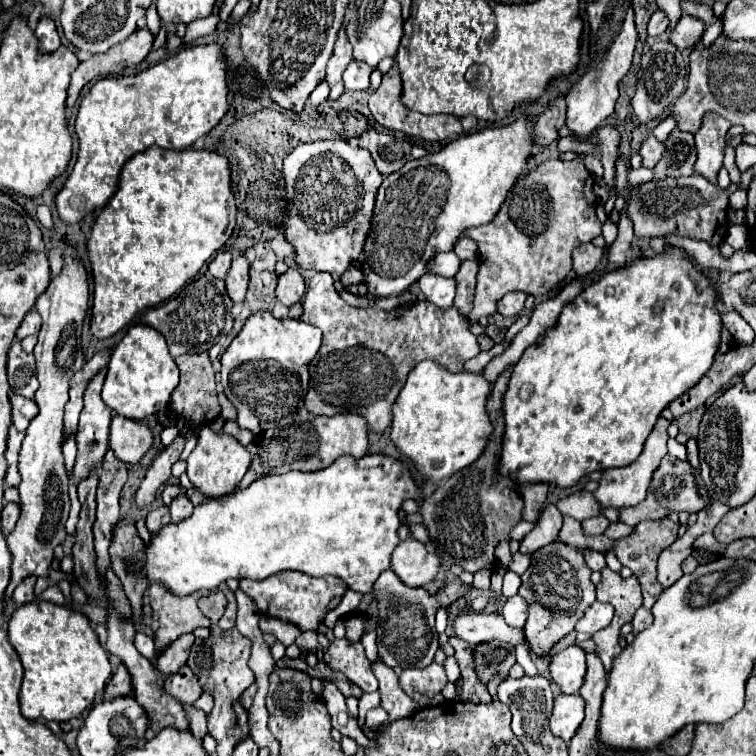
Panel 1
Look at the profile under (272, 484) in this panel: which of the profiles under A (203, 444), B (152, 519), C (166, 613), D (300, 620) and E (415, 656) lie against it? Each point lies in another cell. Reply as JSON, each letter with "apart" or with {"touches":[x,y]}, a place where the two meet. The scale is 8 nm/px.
{"A":{"touches":[221,495]},"B":{"touches":[161,527]},"C":{"touches":[170,591]},"D":{"touches":[297,571]},"E":{"touches":[378,577]}}

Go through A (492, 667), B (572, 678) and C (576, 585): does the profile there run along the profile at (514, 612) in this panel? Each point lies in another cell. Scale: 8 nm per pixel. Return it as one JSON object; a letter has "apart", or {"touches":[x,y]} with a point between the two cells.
{"A":"apart","B":"apart","C":{"touches":[528,608]}}

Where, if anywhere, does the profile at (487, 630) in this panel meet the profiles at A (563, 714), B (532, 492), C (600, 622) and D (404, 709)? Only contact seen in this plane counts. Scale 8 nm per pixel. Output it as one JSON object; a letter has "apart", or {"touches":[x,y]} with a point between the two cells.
{"A":"apart","B":"apart","C":"apart","D":"apart"}

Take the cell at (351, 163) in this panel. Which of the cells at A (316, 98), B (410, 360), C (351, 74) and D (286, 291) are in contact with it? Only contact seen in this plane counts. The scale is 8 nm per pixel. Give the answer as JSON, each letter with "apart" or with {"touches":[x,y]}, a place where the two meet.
{"A":"apart","B":{"touches":[325,271]},"C":"apart","D":{"touches":[298,268]}}

